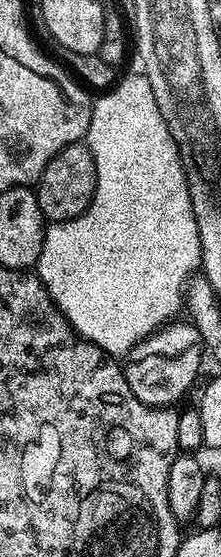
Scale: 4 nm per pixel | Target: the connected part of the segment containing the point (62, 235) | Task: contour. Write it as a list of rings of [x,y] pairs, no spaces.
[[[146,75],[139,77],[120,76],[110,89],[100,92],[94,98],[91,107],[91,122],[85,143],[91,149],[93,163],[97,167],[97,187],[89,207],[81,215],[77,215],[68,221],[57,221],[47,226],[45,243],[41,247],[37,275],[43,280],[43,285],[49,291],[49,295],[55,301],[55,306],[65,315],[72,329],[101,347],[116,359],[126,358],[134,345],[151,336],[156,329],[172,320],[175,312],[184,308],[184,285],[189,278],[200,268],[203,252],[201,251],[201,239],[197,231],[197,219],[193,211],[193,203],[189,187],[187,186],[187,172],[183,169],[183,161],[179,157],[179,145],[169,131],[161,111],[157,107],[157,99],[153,95],[153,87]]]

